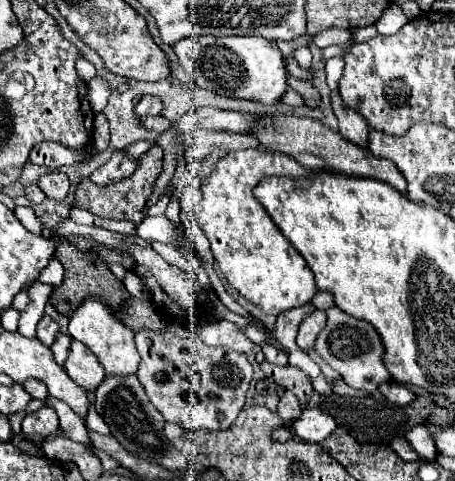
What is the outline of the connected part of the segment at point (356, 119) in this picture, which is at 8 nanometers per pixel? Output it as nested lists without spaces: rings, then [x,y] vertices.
[[[338,91],[330,93],[330,101],[332,101],[334,115],[338,117],[340,133],[344,135],[344,139],[352,141],[358,147],[366,147],[366,139],[368,139],[368,133],[370,133],[366,119],[362,119],[358,115],[358,111],[350,111],[350,107],[346,107],[342,103],[342,97],[340,97]]]

